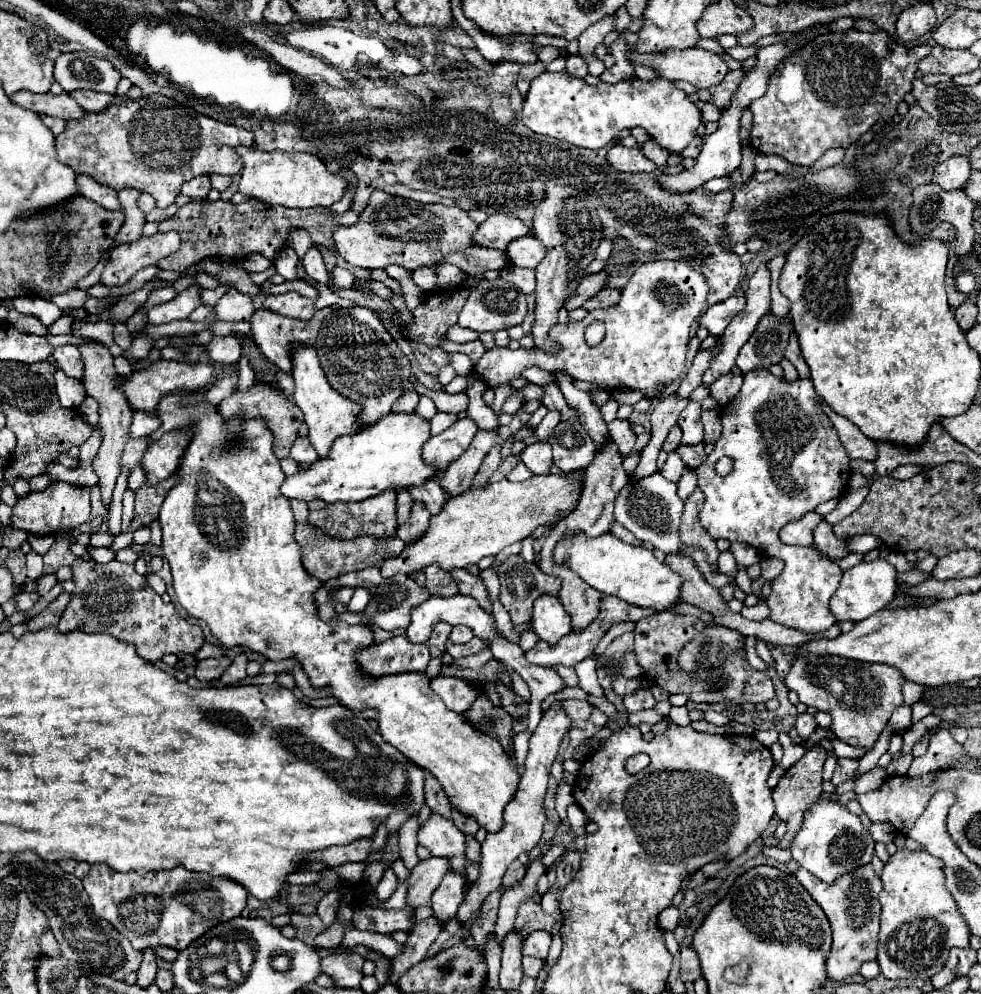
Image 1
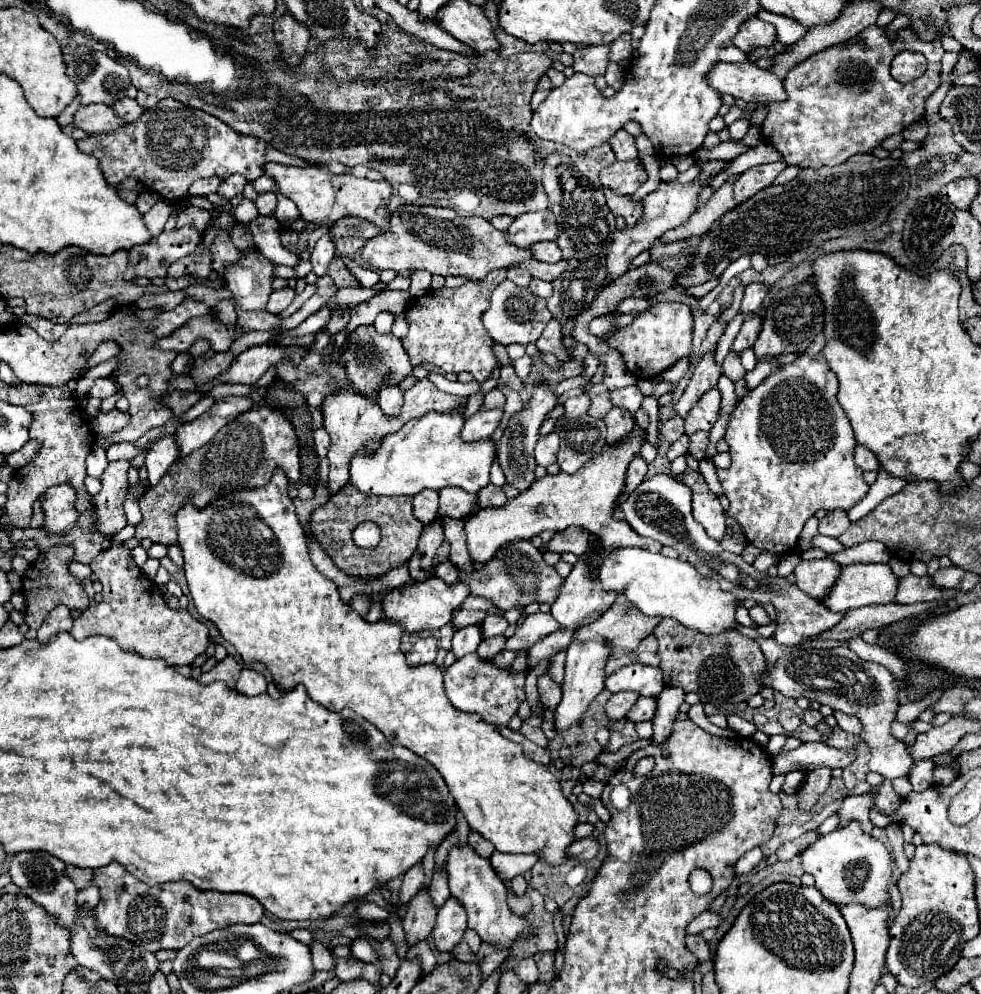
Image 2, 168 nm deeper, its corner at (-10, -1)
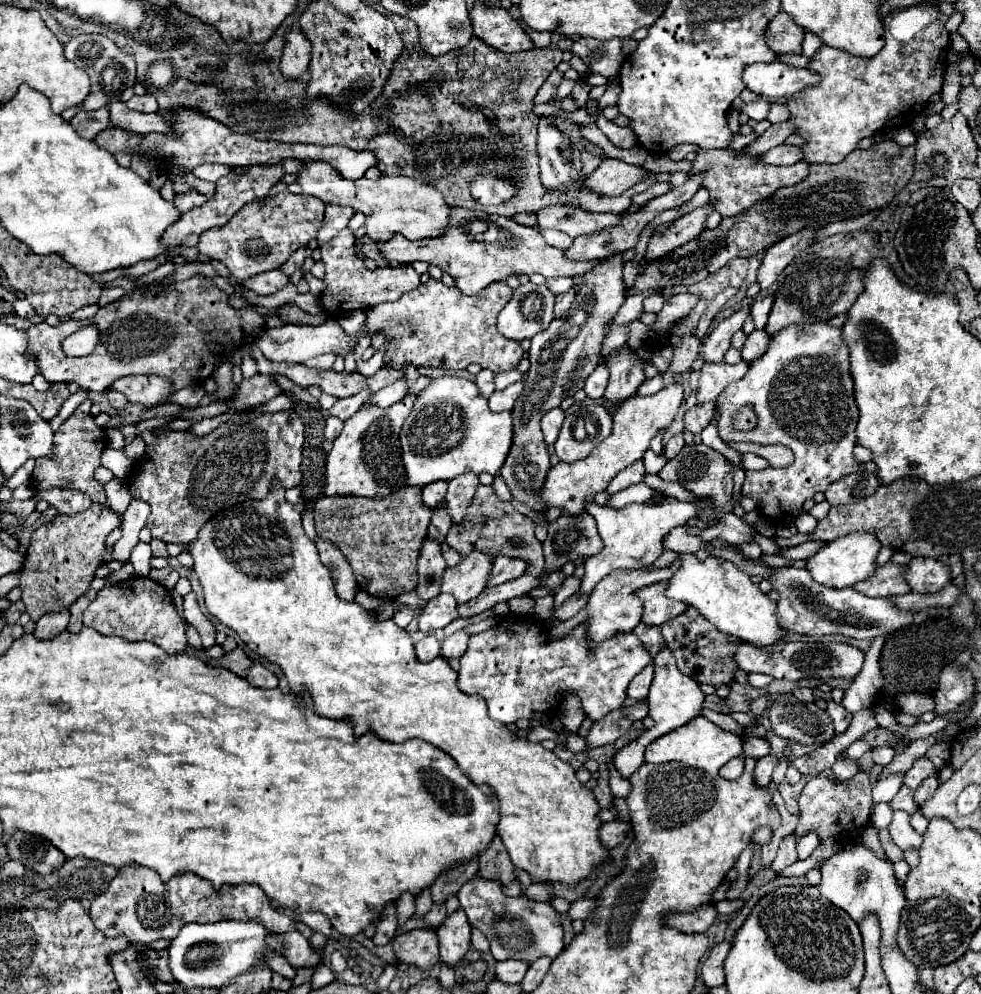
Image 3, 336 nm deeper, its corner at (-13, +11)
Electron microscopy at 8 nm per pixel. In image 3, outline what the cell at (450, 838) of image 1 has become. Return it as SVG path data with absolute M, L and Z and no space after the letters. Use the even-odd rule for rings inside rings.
M479 875L461 887L457 897L469 917L469 923L489 939L495 961L523 959L533 963L541 955L555 959L561 953L563 929L559 925L557 911L549 903L529 901L527 897L507 897L503 895L503 885L497 885L497 881L481 881Z

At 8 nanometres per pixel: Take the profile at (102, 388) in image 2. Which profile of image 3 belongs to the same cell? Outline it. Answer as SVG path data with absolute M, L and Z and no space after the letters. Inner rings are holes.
M155 375L121 377L121 381L115 381L109 387L109 391L121 391L131 403L141 403L145 407L155 407L157 403L163 403L173 393L171 381Z

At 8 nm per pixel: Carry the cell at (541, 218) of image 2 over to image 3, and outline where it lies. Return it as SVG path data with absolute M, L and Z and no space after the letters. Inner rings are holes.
M549 205L539 209L535 215L537 215L537 227L541 231L559 229L573 239L579 235L597 233L601 229L619 223L619 217L613 213L587 213L571 205Z

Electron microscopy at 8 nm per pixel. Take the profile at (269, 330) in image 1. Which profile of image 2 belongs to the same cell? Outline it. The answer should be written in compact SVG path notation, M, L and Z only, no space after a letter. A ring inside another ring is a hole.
M320 333L310 353L306 353L306 359L302 359L298 367L292 367L290 363L278 365L276 377L298 389L302 395L308 395L310 391L328 395L332 391L352 389L352 383L342 367L338 367L336 363L324 363L324 355L320 353L320 349L324 349L328 343L330 337L326 333Z

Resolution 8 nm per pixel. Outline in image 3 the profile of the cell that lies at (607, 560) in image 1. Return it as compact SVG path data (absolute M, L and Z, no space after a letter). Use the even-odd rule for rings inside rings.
M677 553L677 571L669 579L665 597L677 599L695 607L709 623L713 623L721 633L733 635L757 647L769 647L785 635L785 629L775 619L775 603L761 593L747 573L737 569L731 561L721 557L707 557L699 561L693 553Z

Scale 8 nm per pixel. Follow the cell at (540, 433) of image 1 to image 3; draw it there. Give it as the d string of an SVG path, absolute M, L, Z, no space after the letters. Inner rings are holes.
M599 367L599 369L595 369L595 371L587 377L583 391L587 393L589 399L601 399L601 397L603 397L603 391L605 391L605 387L607 387L607 381L609 381L607 369L605 369L605 367Z

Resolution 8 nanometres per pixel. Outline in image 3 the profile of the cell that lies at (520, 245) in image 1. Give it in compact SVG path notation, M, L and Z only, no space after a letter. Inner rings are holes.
M547 229L547 231L543 231L543 237L545 237L547 245L553 245L553 247L557 247L557 249L567 249L567 247L573 243L573 239L571 239L569 235L565 235L565 233L557 231L557 229Z

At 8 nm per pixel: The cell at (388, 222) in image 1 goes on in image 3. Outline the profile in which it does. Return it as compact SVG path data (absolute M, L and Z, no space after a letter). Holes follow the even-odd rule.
M451 207L453 217L449 219L449 233L445 237L431 237L421 241L409 241L397 233L389 241L377 241L379 255L387 261L399 263L413 263L425 261L441 267L455 279L455 285L467 293L475 295L485 289L493 281L505 281L509 275L533 275L541 273L543 277L571 277L573 273L591 271L599 261L569 261L563 257L561 249L549 247L543 241L543 235L535 227L519 225L509 217L501 215L481 215L477 217L475 211L465 207Z

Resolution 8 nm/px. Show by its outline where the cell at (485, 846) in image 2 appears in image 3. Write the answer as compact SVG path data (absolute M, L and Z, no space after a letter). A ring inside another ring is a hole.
M497 835L489 843L489 847L479 855L479 875L485 879L497 879L503 885L515 879L515 867L509 861L509 855Z

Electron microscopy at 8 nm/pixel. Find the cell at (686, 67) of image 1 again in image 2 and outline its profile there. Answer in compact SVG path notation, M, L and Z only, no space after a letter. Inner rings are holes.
M718 63L710 71L710 85L724 95L732 95L742 101L752 101L756 105L768 105L772 101L784 101L786 89L784 81L772 71L764 71L754 63L746 65L726 65Z

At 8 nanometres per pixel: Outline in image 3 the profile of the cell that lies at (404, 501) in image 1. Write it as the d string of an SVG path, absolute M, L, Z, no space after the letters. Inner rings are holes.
M435 481L435 483L429 483L423 487L423 503L431 509L435 509L443 499L445 499L445 493L447 493L447 481Z

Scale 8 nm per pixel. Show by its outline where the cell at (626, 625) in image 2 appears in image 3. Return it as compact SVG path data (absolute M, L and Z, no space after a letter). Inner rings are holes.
M663 581L661 583L653 583L649 587L641 587L637 589L637 597L639 601L643 601L643 617L641 621L645 625L663 625L665 621L681 615L687 605L681 603L681 601L675 601L675 599L667 599L663 595Z

